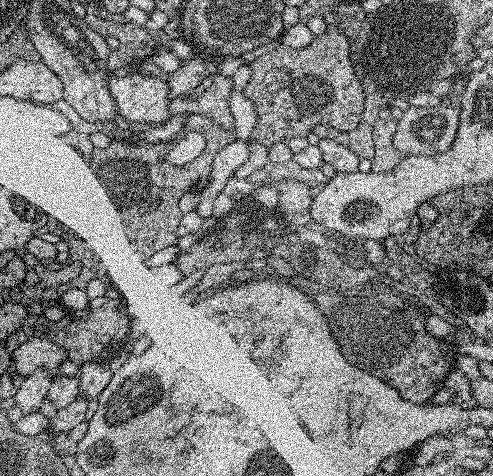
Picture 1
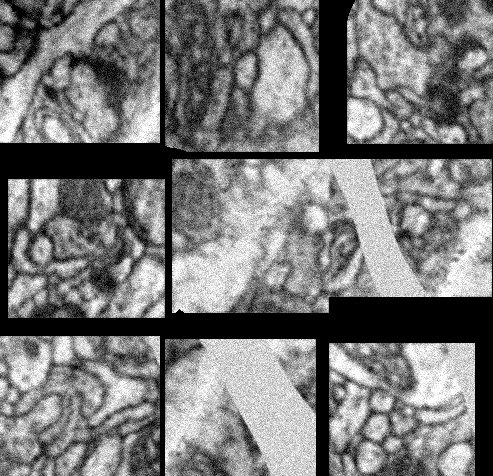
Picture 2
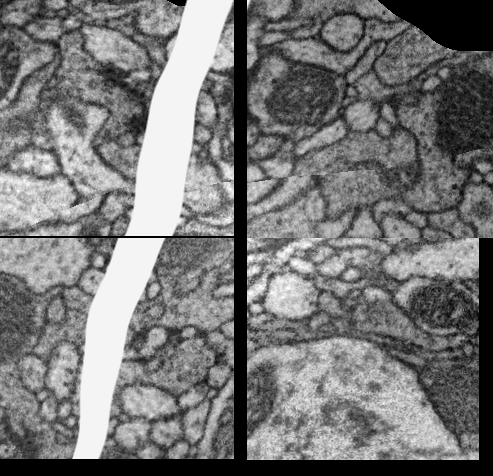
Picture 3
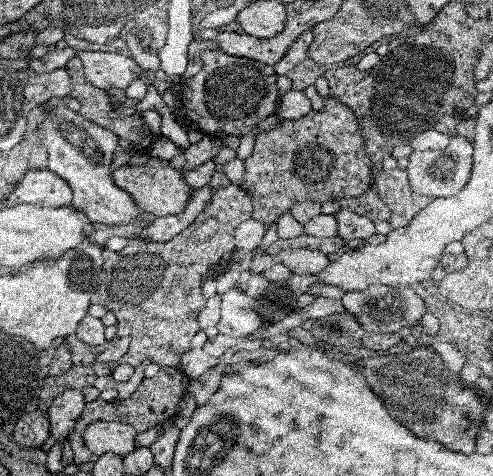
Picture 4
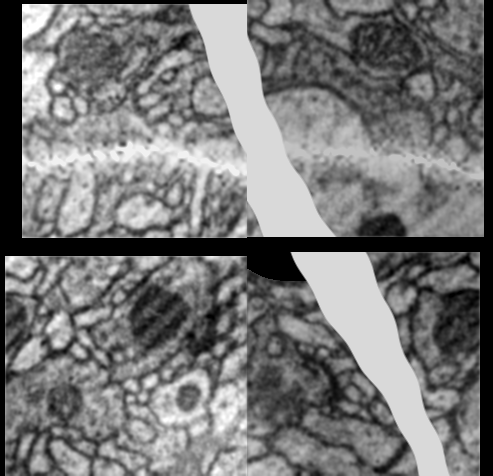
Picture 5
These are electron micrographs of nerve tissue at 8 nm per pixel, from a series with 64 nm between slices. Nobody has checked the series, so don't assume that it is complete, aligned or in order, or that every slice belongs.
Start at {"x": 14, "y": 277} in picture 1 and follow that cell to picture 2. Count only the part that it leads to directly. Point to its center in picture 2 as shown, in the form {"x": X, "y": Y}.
{"x": 276, "y": 278}

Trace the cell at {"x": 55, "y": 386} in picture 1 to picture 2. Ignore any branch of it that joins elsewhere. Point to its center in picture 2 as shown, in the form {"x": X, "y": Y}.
{"x": 376, "y": 428}

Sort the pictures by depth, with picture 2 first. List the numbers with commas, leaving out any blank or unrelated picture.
2, 5, 3, 4, 1

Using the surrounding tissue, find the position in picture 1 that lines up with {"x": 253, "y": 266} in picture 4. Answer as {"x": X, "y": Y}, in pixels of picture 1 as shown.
{"x": 234, "y": 189}

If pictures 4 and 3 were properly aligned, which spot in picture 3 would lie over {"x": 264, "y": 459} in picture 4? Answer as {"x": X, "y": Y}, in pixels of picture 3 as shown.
{"x": 291, "y": 438}

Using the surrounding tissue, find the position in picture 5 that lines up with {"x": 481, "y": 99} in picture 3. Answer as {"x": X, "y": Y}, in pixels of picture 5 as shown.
{"x": 162, "y": 310}

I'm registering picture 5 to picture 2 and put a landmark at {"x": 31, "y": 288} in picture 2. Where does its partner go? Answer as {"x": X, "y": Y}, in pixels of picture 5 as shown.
{"x": 323, "y": 342}

